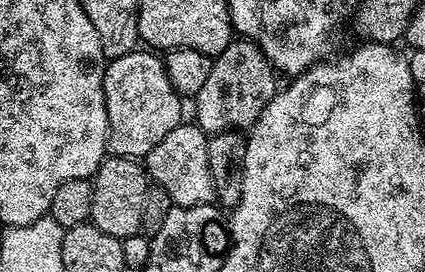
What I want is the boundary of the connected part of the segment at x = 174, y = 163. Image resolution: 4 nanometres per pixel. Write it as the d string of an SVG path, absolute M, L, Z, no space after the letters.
M182 122L154 150L143 157L142 163L151 183L158 184L170 194L177 208L189 208L199 204L210 204L216 200L214 178L210 178L210 157L206 154L209 133L200 129L195 122Z

